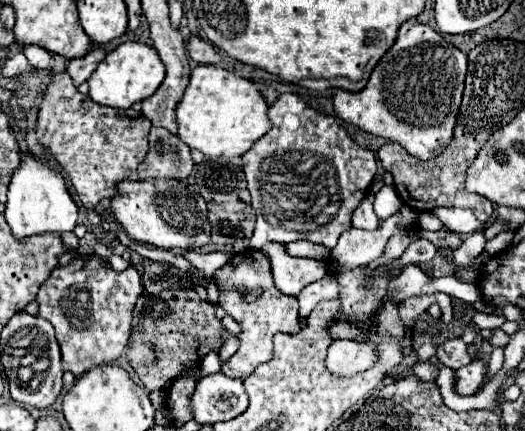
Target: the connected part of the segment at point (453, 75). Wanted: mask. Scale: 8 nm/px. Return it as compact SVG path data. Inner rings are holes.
M408 19L400 27L394 45L376 63L368 85L358 93L344 89L336 91L334 111L346 123L376 137L396 141L408 153L426 161L440 155L452 139L464 91L464 77L466 55L444 41L430 25Z

